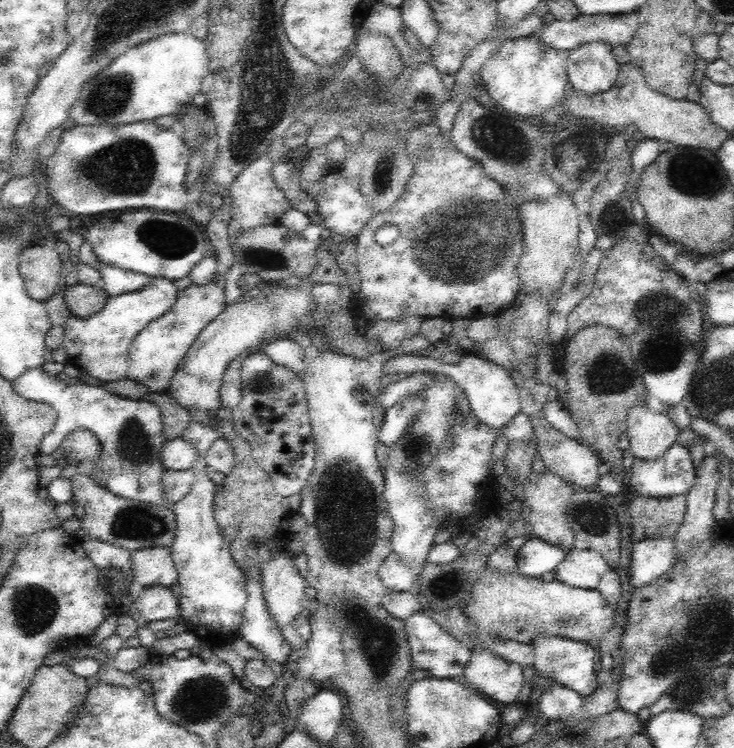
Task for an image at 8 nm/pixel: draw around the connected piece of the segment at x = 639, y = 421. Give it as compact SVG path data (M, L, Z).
M646 401L628 410L626 428L629 449L638 459L661 458L670 447L677 444L676 435L679 428L666 411L651 410Z

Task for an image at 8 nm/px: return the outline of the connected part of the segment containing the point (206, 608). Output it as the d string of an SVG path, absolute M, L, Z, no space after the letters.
M192 418L181 437L196 447L197 458L190 470L196 474L197 480L180 502L172 504L177 528L169 550L178 571L177 583L182 589L177 597L180 610L172 618L151 622L149 628L154 633L164 632L182 622L190 632L196 633L203 645L213 648L232 643L241 636L240 625L248 598L247 576L231 557L230 545L215 520L214 498L219 487L210 478L206 454L219 437L218 431Z

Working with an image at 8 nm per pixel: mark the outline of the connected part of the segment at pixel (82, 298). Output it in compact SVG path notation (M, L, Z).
M80 282L67 288L64 296L68 310L78 318L96 314L109 298L102 285L88 286Z

